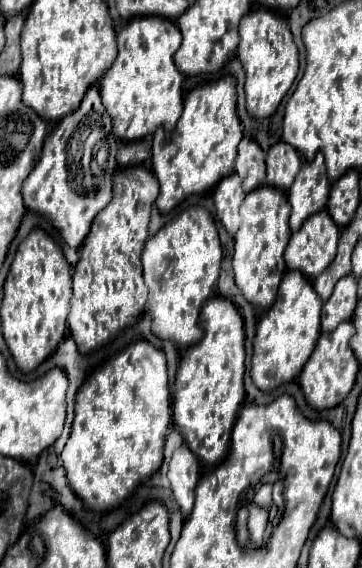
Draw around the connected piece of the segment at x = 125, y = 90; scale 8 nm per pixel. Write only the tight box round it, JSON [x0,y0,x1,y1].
[99,18,183,140]

